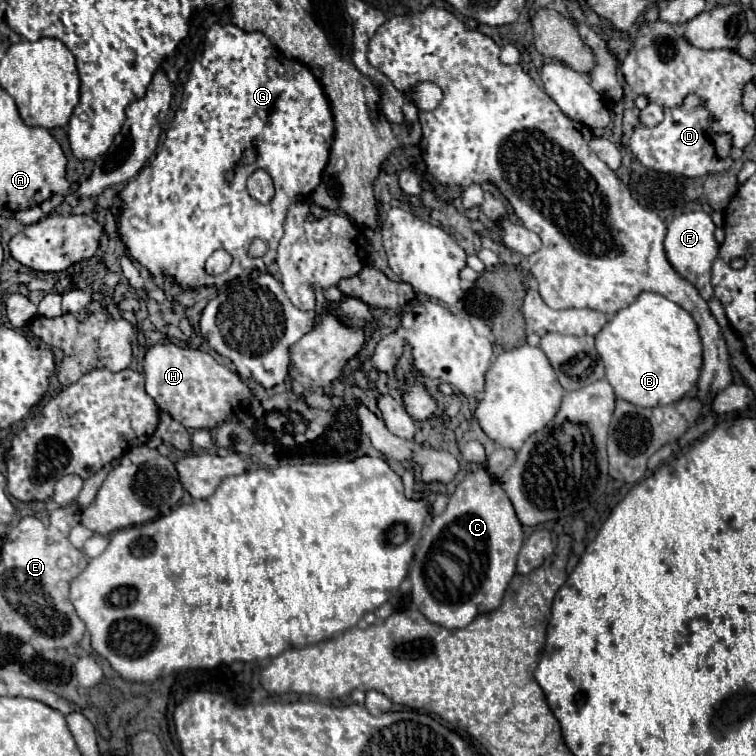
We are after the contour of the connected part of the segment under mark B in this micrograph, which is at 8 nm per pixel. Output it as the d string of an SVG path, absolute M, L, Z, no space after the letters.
M644 291L636 297L634 303L620 309L596 335L596 351L606 367L606 379L614 387L616 397L638 407L660 407L674 403L688 395L700 377L702 343L698 337L698 327L680 305L658 293Z

